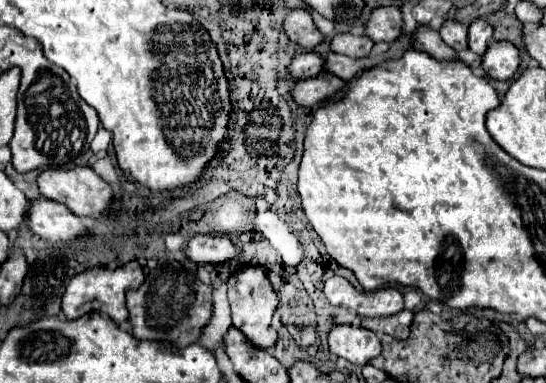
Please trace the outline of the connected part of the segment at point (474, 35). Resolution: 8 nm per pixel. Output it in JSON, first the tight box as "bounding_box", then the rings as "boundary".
{"bounding_box":[469,19,493,55],"boundary":[[[481,19],[473,21],[469,25],[469,49],[477,55],[483,55],[491,41],[491,35],[493,35],[493,29],[487,21],[481,21]]]}

